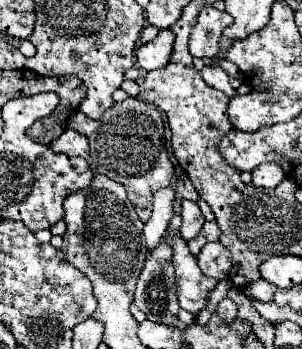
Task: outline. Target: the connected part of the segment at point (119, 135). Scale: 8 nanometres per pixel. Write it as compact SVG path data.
M130 98L114 104L100 120L86 118L82 112L76 112L68 126L84 134L90 142L90 156L96 172L106 174L108 178L124 184L130 202L134 204L142 222L148 222L152 212L152 194L158 188L164 188L174 178L172 162L164 146L164 126L162 114L152 104L138 98Z

